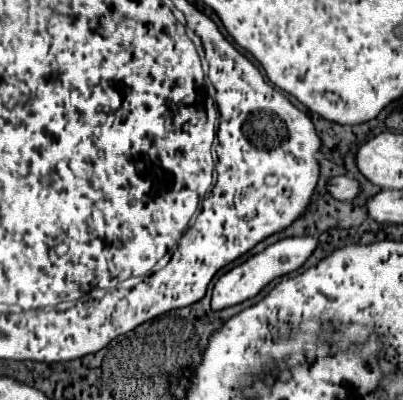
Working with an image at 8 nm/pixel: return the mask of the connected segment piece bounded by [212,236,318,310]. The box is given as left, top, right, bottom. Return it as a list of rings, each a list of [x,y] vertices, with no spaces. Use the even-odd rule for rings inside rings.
[[[296,236],[296,238],[282,238],[274,244],[270,244],[268,248],[264,248],[262,252],[250,256],[246,262],[234,266],[232,270],[228,270],[226,274],[222,274],[216,284],[214,284],[214,290],[212,290],[212,308],[214,310],[222,310],[222,308],[228,308],[228,306],[234,306],[234,304],[240,304],[252,296],[256,296],[268,282],[272,282],[274,278],[278,276],[284,276],[288,272],[294,272],[298,270],[306,258],[314,252],[318,240],[312,238],[312,236]]]

